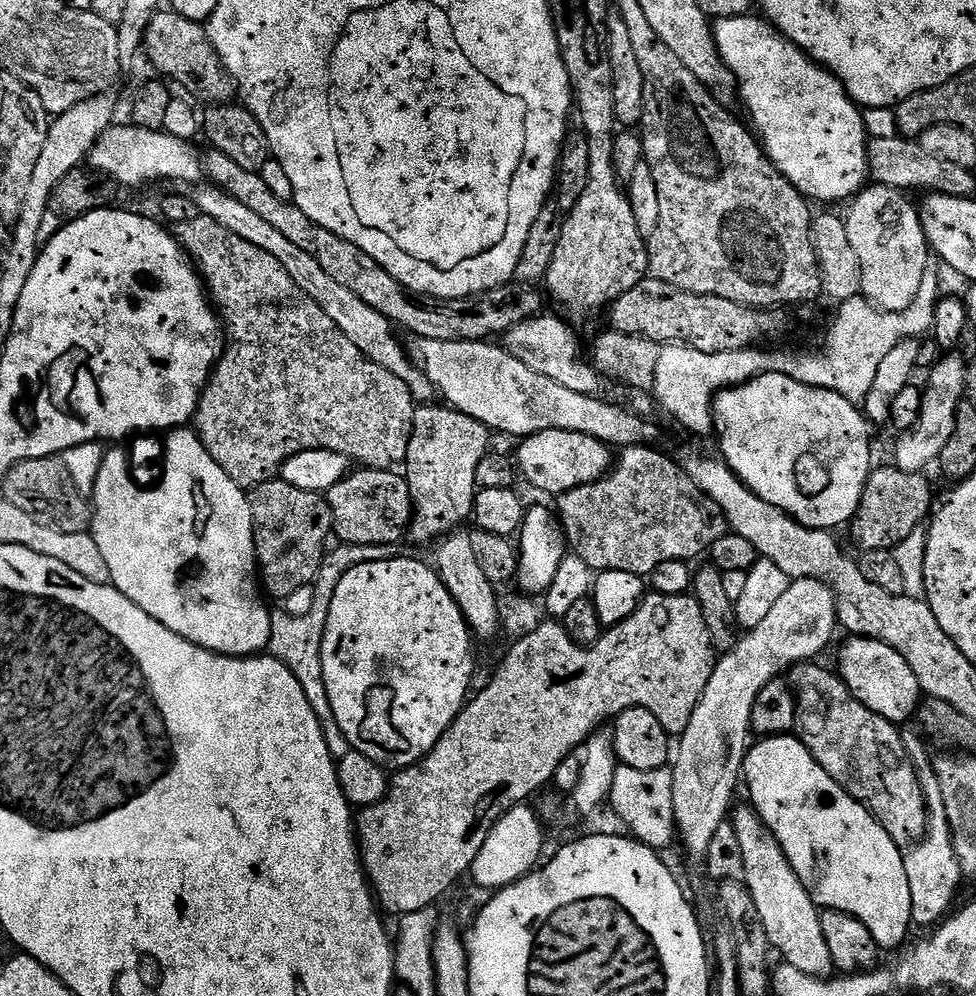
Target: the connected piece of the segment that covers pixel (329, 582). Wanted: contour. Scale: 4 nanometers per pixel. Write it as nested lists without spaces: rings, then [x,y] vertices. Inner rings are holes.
[[[341,544],[338,550],[327,553],[320,567],[320,573],[314,581],[313,604],[305,610],[304,616],[287,616],[278,610],[272,612],[272,629],[267,651],[274,659],[280,660],[302,682],[302,690],[306,690],[306,698],[310,698],[310,706],[314,706],[314,714],[318,714],[320,724],[326,734],[326,746],[330,746],[333,758],[345,756],[349,752],[346,734],[338,726],[334,718],[334,710],[330,710],[330,698],[326,694],[326,682],[322,674],[322,638],[326,634],[326,618],[330,610],[330,598],[334,598],[334,590],[338,590],[338,582],[342,582],[342,574],[346,574],[354,566],[379,560],[395,560],[401,555],[400,544],[386,546],[358,546],[357,544]]]

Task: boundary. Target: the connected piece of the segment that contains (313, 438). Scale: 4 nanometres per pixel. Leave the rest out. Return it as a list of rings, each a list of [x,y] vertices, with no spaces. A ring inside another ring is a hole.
[[[209,216],[175,225],[174,235],[204,281],[226,333],[220,361],[213,368],[196,407],[194,431],[214,462],[230,474],[238,487],[251,490],[262,482],[277,479],[285,462],[306,450],[321,448],[337,452],[349,461],[361,460],[359,463],[365,468],[392,470],[407,461],[412,419],[418,404],[402,378],[366,358],[330,322],[330,314],[286,274],[286,266],[274,254],[266,254],[254,242],[230,234],[222,222],[214,222]]]

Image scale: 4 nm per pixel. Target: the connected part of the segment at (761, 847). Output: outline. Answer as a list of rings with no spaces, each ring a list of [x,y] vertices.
[[[751,806],[739,808],[737,807],[731,813],[730,822],[734,826],[734,834],[738,834],[738,846],[742,850],[743,883],[748,888],[750,895],[753,896],[771,947],[777,953],[780,951],[781,957],[779,959],[783,963],[802,970],[802,974],[813,976],[819,980],[829,979],[833,975],[834,969],[830,958],[830,946],[826,946],[826,934],[822,934],[821,909],[817,908],[815,902],[810,898],[806,886],[802,886],[798,874],[794,874],[790,862],[778,842],[778,838],[774,838],[774,834],[766,826],[766,822],[762,822],[762,818],[755,808]]]

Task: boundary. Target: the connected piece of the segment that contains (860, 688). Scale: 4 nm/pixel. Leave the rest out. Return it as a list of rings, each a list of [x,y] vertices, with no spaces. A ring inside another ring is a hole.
[[[852,636],[844,644],[844,649],[840,652],[840,668],[838,675],[843,680],[845,686],[873,712],[875,716],[886,718],[897,726],[903,725],[903,720],[908,720],[917,715],[922,703],[922,693],[920,683],[910,670],[906,658],[898,654],[886,642],[881,640],[871,640],[865,636]]]

